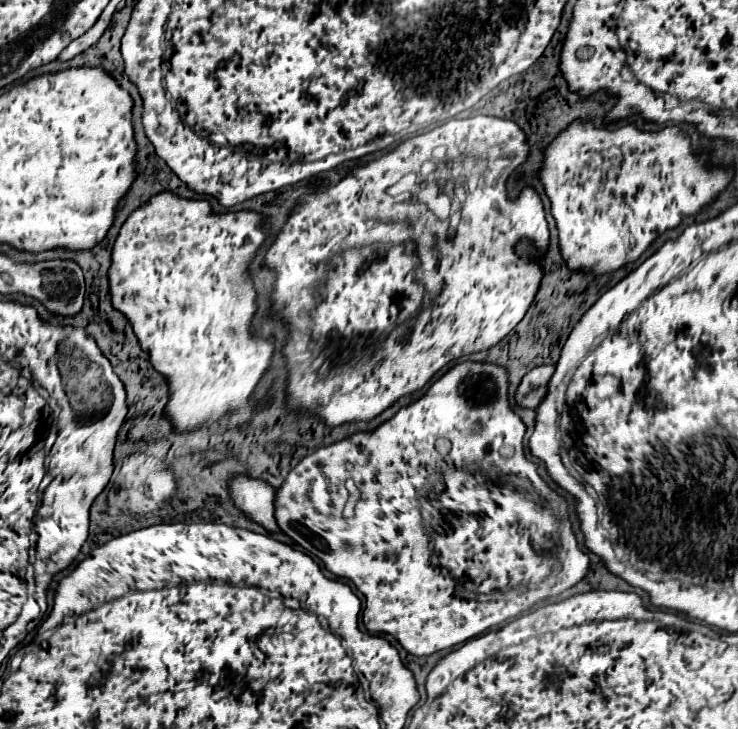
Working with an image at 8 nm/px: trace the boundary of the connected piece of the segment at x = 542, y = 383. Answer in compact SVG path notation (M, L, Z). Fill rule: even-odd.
M542 365L542 367L528 371L522 377L520 385L516 387L516 393L514 393L516 405L524 409L536 409L536 405L540 403L540 399L546 393L546 383L552 373L554 373L554 365Z

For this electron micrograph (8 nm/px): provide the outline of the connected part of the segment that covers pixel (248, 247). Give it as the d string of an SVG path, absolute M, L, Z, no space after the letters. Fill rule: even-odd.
M160 193L152 197L148 205L132 211L118 233L108 273L112 303L128 315L156 371L168 377L170 401L166 405L166 417L180 431L192 429L198 423L214 423L224 413L230 413L230 427L244 425L254 417L256 407L248 403L248 397L275 354L272 341L250 337L256 293L246 283L244 271L262 241L264 233L256 213L240 211L212 215L208 201L180 199L172 193Z

